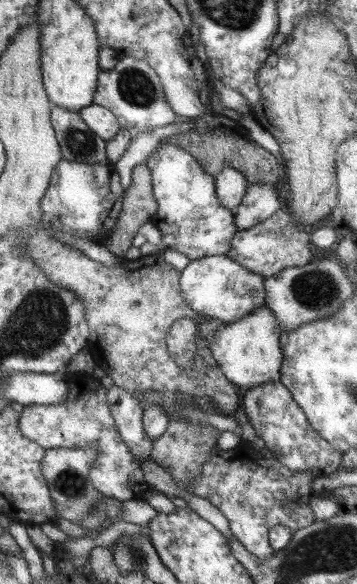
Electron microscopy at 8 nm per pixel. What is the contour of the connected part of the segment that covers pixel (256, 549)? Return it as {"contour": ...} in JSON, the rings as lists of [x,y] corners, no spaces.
{"contour":[[[243,440],[243,442],[240,445],[236,446],[236,448],[234,448],[233,450],[230,450],[230,451],[222,451],[221,449],[219,449],[219,446],[216,445],[215,448],[214,448],[214,451],[211,453],[210,459],[208,459],[207,462],[202,466],[201,470],[202,470],[202,474],[198,476],[198,482],[195,482],[194,485],[184,485],[184,486],[195,486],[194,489],[189,489],[188,492],[192,493],[194,496],[198,496],[198,497],[206,499],[212,505],[214,505],[217,509],[220,509],[220,511],[222,511],[222,513],[224,513],[224,516],[226,517],[226,520],[228,520],[230,530],[232,531],[232,534],[234,534],[234,537],[236,537],[246,547],[246,550],[248,550],[248,552],[250,552],[249,554],[252,554],[254,557],[257,557],[258,559],[261,559],[262,561],[266,561],[266,560],[268,560],[270,558],[273,558],[275,556],[275,550],[272,548],[272,545],[270,545],[269,536],[268,536],[268,534],[270,532],[270,529],[272,527],[274,527],[276,525],[284,525],[286,527],[290,527],[290,531],[292,531],[292,534],[294,534],[294,532],[297,531],[298,529],[310,526],[315,521],[314,512],[312,512],[312,508],[310,508],[310,502],[311,502],[312,498],[314,498],[314,497],[320,497],[320,493],[315,493],[313,490],[310,489],[310,485],[313,482],[313,480],[315,479],[314,475],[312,473],[300,473],[300,472],[290,471],[288,468],[286,468],[286,466],[283,466],[272,455],[272,453],[270,453],[266,448],[264,448],[262,450],[254,449],[251,444],[249,444],[248,442],[244,442],[244,440]]]}

